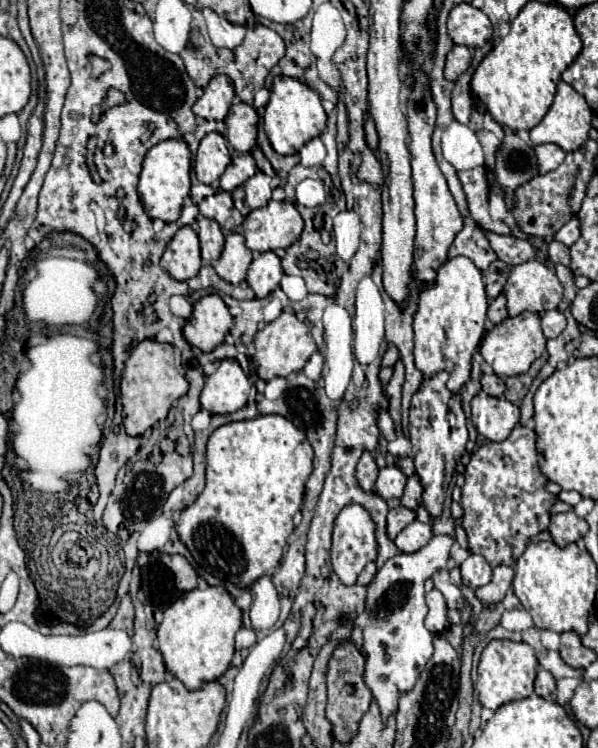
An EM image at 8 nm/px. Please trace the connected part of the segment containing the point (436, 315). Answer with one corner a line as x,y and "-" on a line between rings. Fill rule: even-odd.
464,256
446,260
438,270
436,284
420,290
418,312
414,316
414,360
424,378
432,378
432,374
448,370
448,390
456,396
462,392
470,380
472,354
484,338
486,308
488,298
482,272
474,266
474,262

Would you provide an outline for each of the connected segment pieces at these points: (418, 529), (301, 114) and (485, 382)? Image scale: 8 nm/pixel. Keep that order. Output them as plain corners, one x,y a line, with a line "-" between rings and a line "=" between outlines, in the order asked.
414,520
412,524
408,524
398,536
396,536
396,546
400,552
416,552
420,548
424,548
430,538
434,536
432,526
430,524
422,524
418,520
=
274,78
270,102
264,112
264,130
278,154
296,154
310,138
320,136
326,128
326,112
316,90
296,78
=
484,374
482,376
482,390
486,392
486,394
490,394
490,396
502,396
504,394
504,382
502,382
502,378
498,378
496,374

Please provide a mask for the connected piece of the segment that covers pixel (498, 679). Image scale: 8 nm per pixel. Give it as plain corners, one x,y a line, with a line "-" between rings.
492,640
482,650
480,664
478,664
476,688
480,692
480,704
488,710
496,710
502,704
532,696
536,666
538,666
538,660
534,656
534,650
528,644
512,642
512,640

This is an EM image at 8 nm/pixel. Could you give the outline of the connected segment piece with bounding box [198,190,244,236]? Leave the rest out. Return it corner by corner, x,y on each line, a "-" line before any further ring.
218,190
212,196
206,196
198,204
198,208
200,208
202,216
206,216
210,220
216,220
226,236
236,232
240,228
242,220
244,220
244,216
234,208
230,192
224,192
224,190

